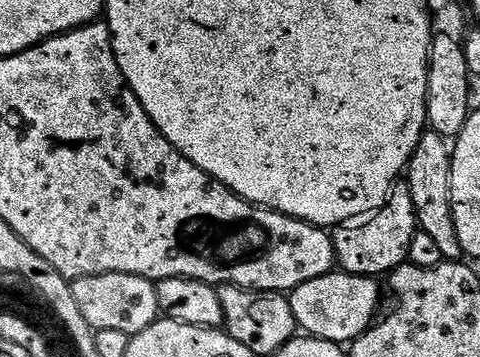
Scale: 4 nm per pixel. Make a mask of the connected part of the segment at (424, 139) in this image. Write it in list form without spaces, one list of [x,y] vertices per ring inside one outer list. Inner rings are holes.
[[[430,128],[420,135],[418,144],[412,155],[408,157],[406,167],[406,185],[410,192],[410,200],[414,200],[416,225],[438,243],[441,259],[456,260],[462,251],[458,244],[458,232],[454,228],[452,215],[452,197],[450,196],[450,164],[452,163],[452,147],[449,139],[443,138]]]

